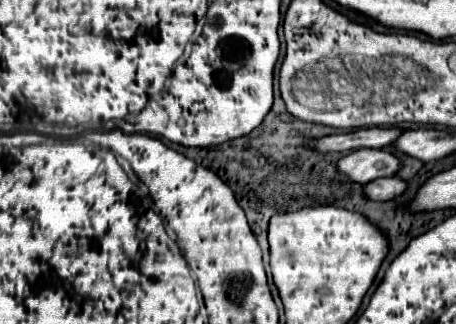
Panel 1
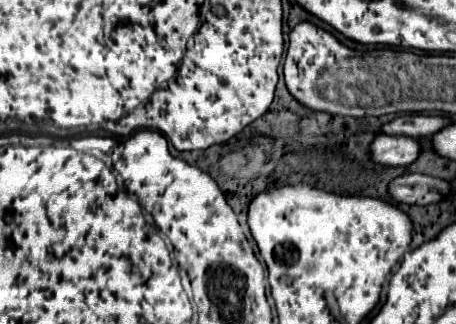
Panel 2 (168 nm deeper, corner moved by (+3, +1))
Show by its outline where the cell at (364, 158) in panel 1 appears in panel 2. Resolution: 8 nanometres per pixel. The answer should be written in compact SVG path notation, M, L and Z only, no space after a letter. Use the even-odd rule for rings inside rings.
M382 133L374 139L374 143L370 145L370 151L376 163L398 167L398 165L414 163L422 147L418 139L412 139L406 135L384 135Z

